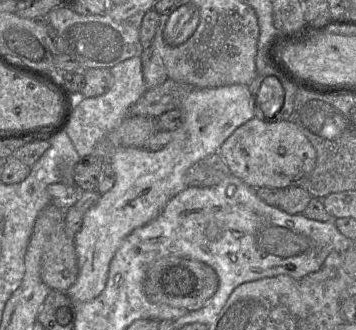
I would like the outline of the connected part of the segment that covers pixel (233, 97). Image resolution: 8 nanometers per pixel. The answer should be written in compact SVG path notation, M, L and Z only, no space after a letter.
M233 84L233 85L226 85L226 86L220 86L220 87L213 87L213 88L194 88L191 89L183 101L180 104L179 109L182 111L183 114L183 123L180 127L175 129L173 131L173 137L172 140L161 150L159 151L151 151L146 148L136 148L136 147L120 147L116 150L110 161L104 161L104 162L110 162L112 164L116 180L113 185L113 187L107 191L106 193L102 194L99 201L96 205L91 207L86 214L84 215L82 226L79 229L79 231L76 233L74 237L74 245L75 250L77 254L77 260L78 260L78 276L75 281L75 283L65 292L66 295L72 300L73 303L81 303L81 302L87 302L90 300L93 300L96 298L105 288L107 279L108 279L108 272L109 272L109 265L110 262L123 242L123 240L136 228L143 226L153 219L155 219L161 211L164 209L164 207L167 205L167 203L178 193L183 191L185 188L187 188L186 184L186 171L189 167L191 167L194 163L197 161L211 155L214 153L219 153L219 149L221 145L224 143L224 141L242 124L252 119L254 116L254 112L252 109L252 95L250 92L249 85L246 84Z

